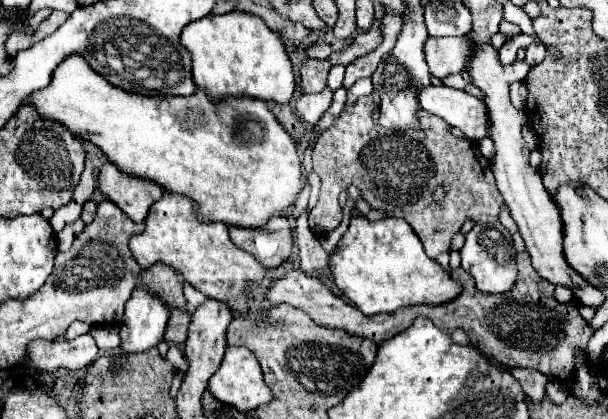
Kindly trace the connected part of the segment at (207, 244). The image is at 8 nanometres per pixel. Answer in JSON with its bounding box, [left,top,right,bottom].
[129,192,267,314]

